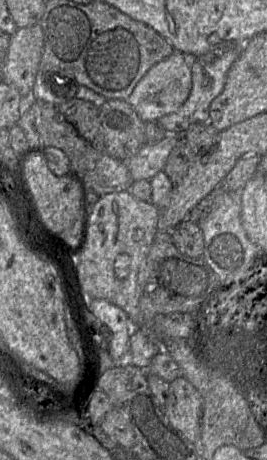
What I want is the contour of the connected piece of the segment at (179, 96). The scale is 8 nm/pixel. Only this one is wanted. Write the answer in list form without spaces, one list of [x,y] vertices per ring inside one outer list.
[[[179,51],[151,67],[136,84],[127,102],[144,122],[158,121],[166,114],[175,112],[187,100],[192,87],[189,58]]]

